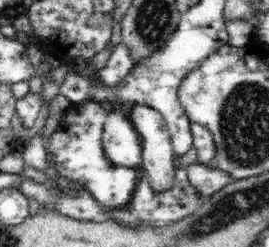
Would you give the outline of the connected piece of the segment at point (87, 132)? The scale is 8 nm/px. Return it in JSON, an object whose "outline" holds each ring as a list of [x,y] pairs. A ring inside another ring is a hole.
{"outline":[[[89,100],[72,106],[63,116],[52,138],[45,142],[47,152],[55,154],[56,171],[68,176],[76,184],[84,184],[98,203],[108,209],[128,207],[129,202],[140,182],[140,169],[113,164],[104,151],[103,129],[108,118],[108,107]]]}

